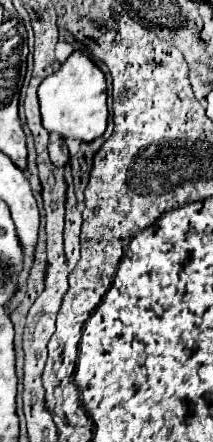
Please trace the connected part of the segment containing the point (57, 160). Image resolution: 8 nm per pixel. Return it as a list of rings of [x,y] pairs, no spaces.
[[[51,138],[51,142],[49,142],[49,156],[51,156],[51,162],[57,168],[67,166],[67,162],[69,162],[69,148],[67,148],[63,138]]]

